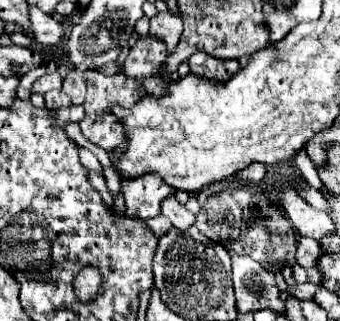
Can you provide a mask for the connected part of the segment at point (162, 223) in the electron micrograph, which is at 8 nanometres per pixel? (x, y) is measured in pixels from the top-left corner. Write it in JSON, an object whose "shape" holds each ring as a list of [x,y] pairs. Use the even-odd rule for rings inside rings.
{"shape":[[[155,216],[155,218],[147,220],[147,226],[151,230],[155,230],[157,238],[161,238],[163,234],[167,234],[167,230],[171,230],[171,222],[167,222],[167,218],[163,218],[163,216]]]}

